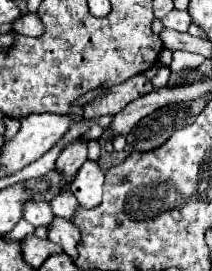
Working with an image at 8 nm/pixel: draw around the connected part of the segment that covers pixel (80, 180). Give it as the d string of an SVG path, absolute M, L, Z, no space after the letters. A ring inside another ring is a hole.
M86 159L86 163L76 173L70 189L82 207L96 207L102 201L102 185L104 185L104 171L98 161Z

